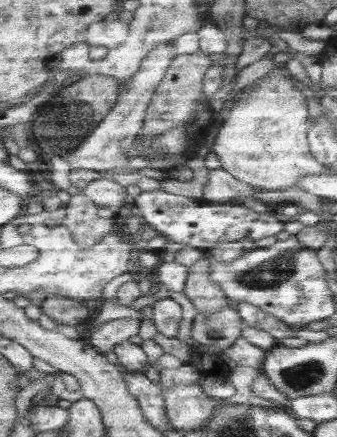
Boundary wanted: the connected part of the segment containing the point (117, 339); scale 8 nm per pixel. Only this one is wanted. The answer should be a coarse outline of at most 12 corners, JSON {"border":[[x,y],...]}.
{"border":[[142,319],[103,323],[88,341],[106,354],[138,335]]}

